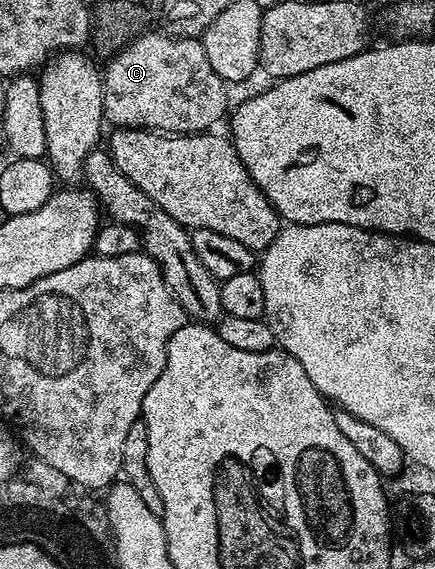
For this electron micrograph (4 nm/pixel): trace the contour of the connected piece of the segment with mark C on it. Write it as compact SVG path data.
M163 31L148 32L119 49L102 72L104 118L116 128L136 128L161 134L209 131L229 111L229 85L210 66L199 39L180 39Z

